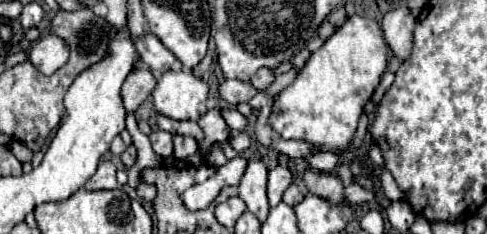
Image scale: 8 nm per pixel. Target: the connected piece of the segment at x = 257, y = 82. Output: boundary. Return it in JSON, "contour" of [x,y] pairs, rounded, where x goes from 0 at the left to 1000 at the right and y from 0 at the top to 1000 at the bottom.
{"contour":[[[536,291],[536,299],[528,299],[524,308],[524,325],[515,333],[515,359],[528,376],[528,385],[540,385],[540,376],[548,376],[556,350],[561,350],[561,308],[552,299],[552,291]]]}

